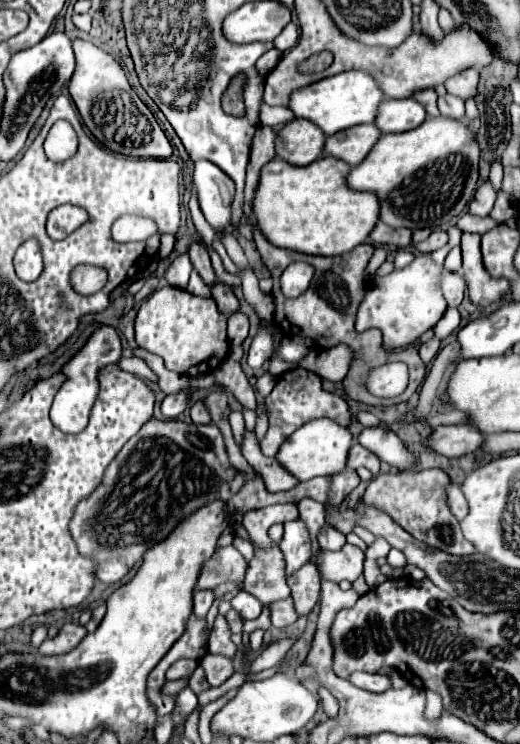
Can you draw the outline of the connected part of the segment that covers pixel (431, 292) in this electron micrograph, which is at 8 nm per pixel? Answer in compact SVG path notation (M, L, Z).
M426 253L416 255L416 259L404 269L394 269L386 277L374 277L362 299L362 305L358 307L355 330L362 333L374 327L380 329L382 344L389 348L403 347L418 339L422 333L432 329L446 311L446 299L438 289L440 273L442 267L436 265Z

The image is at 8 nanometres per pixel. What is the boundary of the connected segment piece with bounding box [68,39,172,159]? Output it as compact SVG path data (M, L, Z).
M74 39L72 47L76 53L76 71L70 79L68 91L90 133L114 153L130 157L168 159L172 155L172 147L164 131L156 123L152 111L132 91L120 63L90 41Z

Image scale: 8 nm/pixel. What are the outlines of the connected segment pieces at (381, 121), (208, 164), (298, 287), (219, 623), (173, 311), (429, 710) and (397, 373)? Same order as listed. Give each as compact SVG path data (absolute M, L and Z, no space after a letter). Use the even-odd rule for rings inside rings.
M384 99L374 125L378 125L380 133L402 133L416 129L424 119L426 111L416 99Z
M198 161L194 169L194 185L200 209L216 233L230 227L230 205L234 199L234 181L212 161Z
M292 263L290 267L286 267L280 277L280 289L284 297L294 299L302 295L310 287L312 275L314 275L314 267L306 263Z
M218 615L214 621L214 629L208 639L208 651L226 655L230 659L234 659L234 655L236 655L236 645L230 641L230 629L222 615Z
M162 287L142 301L136 317L136 337L140 347L164 359L166 369L188 377L204 371L206 363L216 359L216 355L220 365L230 351L226 337L226 315L218 311L214 299L196 297L178 287ZM200 365L204 367L200 369Z
M426 691L426 709L424 709L424 717L428 721L434 721L442 715L442 699L440 695L436 695L436 692Z
M388 363L374 367L366 377L366 389L376 397L396 397L408 385L406 363Z

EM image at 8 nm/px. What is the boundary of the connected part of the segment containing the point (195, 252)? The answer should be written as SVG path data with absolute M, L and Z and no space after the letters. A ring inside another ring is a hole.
M196 239L190 249L188 249L188 255L190 255L190 261L194 265L194 269L200 273L200 277L206 281L206 285L212 285L216 283L216 275L214 275L214 269L210 265L210 255L208 255L208 247L202 239Z

